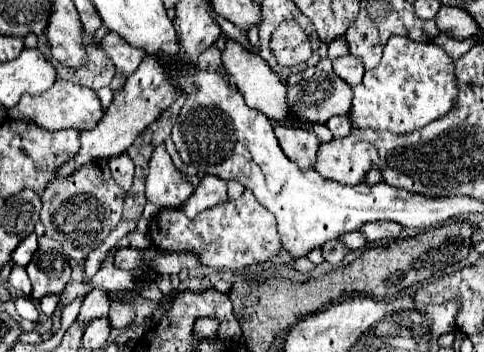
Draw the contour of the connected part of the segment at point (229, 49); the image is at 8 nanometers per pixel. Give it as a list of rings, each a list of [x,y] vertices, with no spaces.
[[[225,40],[225,48],[221,50],[221,60],[227,70],[229,80],[243,94],[245,104],[249,108],[263,112],[269,120],[279,122],[279,124],[283,124],[283,120],[287,120],[287,84],[283,84],[277,78],[277,74],[267,66],[267,62],[259,54],[247,52],[247,48],[243,48],[235,40]]]

